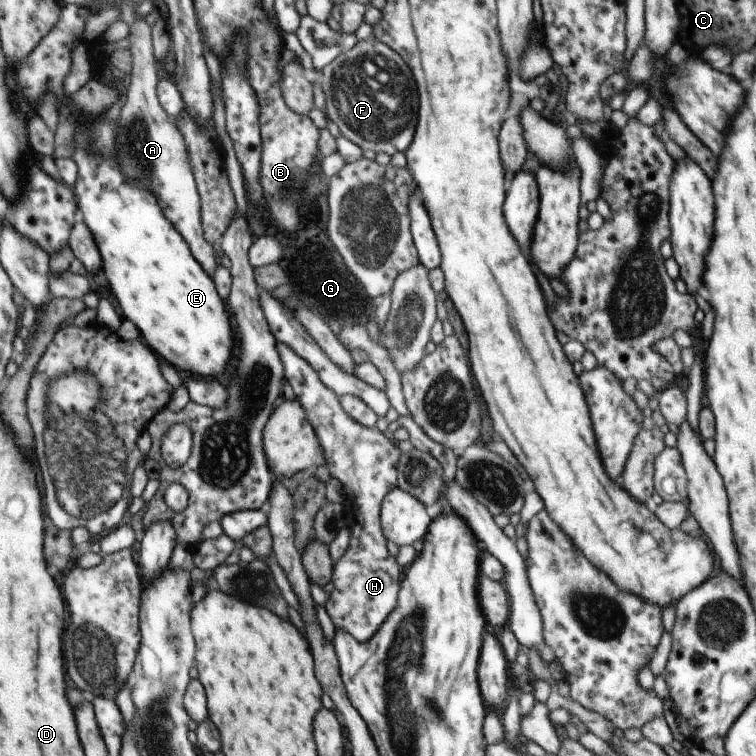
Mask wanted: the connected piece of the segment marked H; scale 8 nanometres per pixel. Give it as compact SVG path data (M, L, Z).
M277 342L277 349L283 364L284 377L292 386L295 398L305 410L307 419L313 426L316 438L321 444L325 465L331 476L343 484L344 497L348 496L352 506L356 506L352 512L353 527L348 528L350 531L349 545L342 558L338 562L334 562L332 581L335 589L330 593L324 608L326 608L336 629L351 634L359 643L365 643L374 636L374 633L397 605L397 596L404 570L390 555L386 547L387 538L384 536L380 520L383 498L398 487L397 466L402 453L398 447L391 444L391 440L378 427L370 428L354 420L342 408L337 394L320 380L318 373L308 362L296 355L284 343Z

